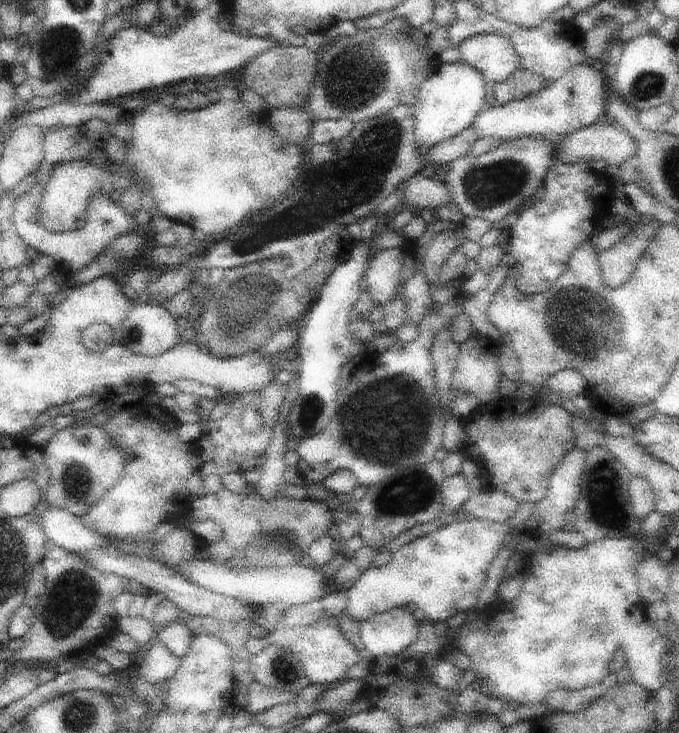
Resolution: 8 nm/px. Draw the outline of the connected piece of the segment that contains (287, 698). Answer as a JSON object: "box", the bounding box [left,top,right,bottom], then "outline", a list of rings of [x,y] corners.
{"box":[243,682,297,716],"outline":[[[251,682],[247,686],[247,702],[245,702],[243,708],[251,716],[257,716],[261,712],[267,712],[273,706],[279,706],[279,704],[287,704],[287,702],[295,704],[295,698],[297,698],[297,694],[279,692],[279,690],[273,690],[273,688],[265,688],[257,682]]]}

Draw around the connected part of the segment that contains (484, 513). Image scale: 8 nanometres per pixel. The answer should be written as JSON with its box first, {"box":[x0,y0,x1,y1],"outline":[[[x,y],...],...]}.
{"box":[461,488,517,522],"outline":[[[491,488],[481,490],[479,494],[471,494],[467,502],[461,506],[461,514],[467,518],[477,520],[497,520],[497,522],[509,522],[509,518],[517,512],[517,504],[513,498],[495,492]]]}

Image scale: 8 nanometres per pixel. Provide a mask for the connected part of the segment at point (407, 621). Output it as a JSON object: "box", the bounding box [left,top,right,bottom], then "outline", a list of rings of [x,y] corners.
{"box":[359,608,419,662],"outline":[[[393,608],[359,622],[359,640],[377,660],[385,662],[399,656],[419,636],[419,622],[405,608]]]}

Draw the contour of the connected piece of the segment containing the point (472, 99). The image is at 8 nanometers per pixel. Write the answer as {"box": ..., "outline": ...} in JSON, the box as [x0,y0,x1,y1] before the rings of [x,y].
{"box":[413,62,487,154],"outline":[[[465,62],[437,64],[437,70],[421,84],[417,100],[413,104],[417,154],[429,150],[441,140],[449,140],[459,132],[467,130],[473,118],[477,116],[477,112],[487,106],[485,98],[487,98],[485,82],[477,72],[477,68],[471,68]]]}

